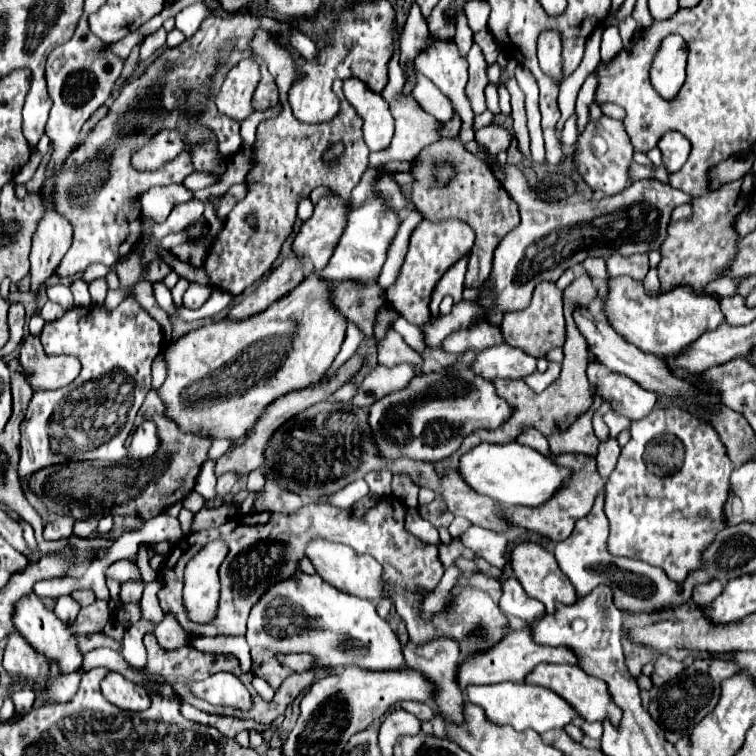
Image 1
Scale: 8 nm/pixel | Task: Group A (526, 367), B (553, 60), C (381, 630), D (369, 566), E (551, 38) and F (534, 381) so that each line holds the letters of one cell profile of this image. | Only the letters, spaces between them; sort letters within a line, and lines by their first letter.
A
B E
C
D
F

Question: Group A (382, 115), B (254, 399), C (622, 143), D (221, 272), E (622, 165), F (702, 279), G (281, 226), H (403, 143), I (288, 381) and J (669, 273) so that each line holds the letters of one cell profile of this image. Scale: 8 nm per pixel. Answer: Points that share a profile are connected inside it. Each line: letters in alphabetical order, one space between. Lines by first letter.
A
B I
C E
D G
F J
H

